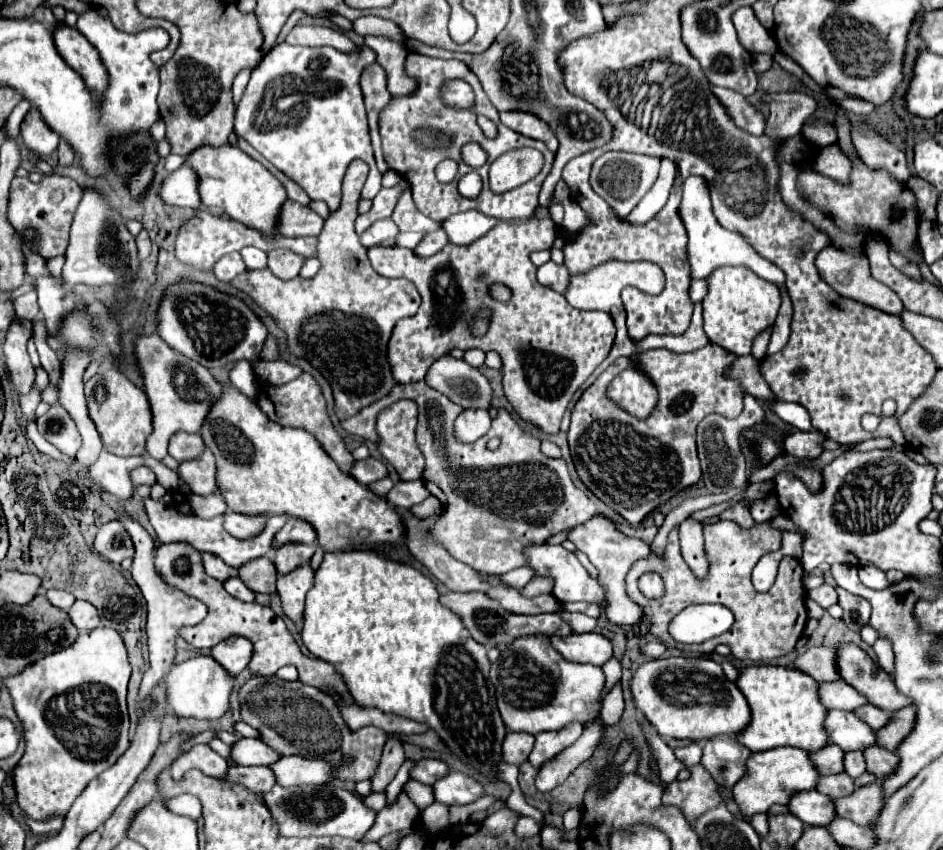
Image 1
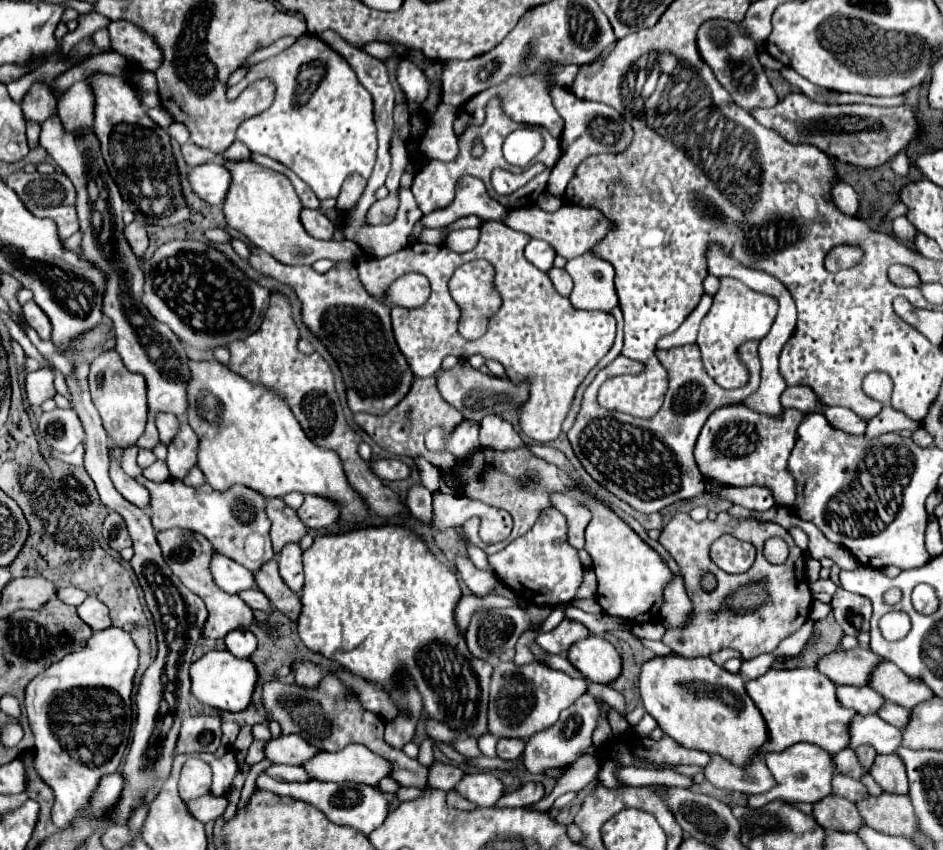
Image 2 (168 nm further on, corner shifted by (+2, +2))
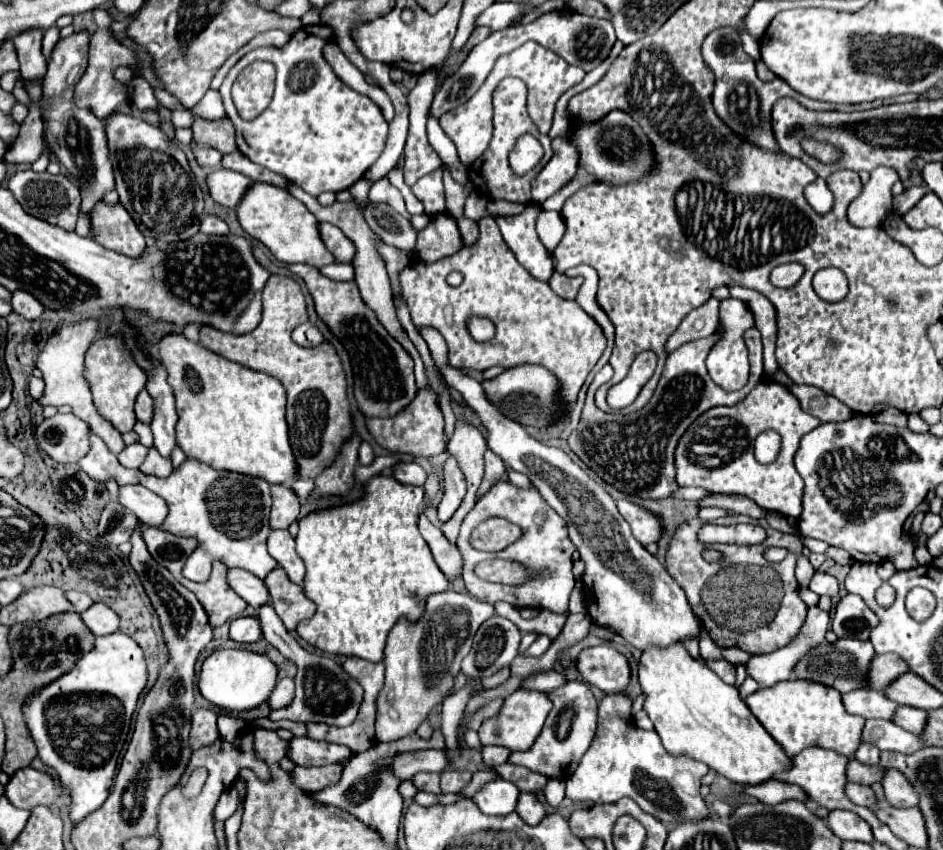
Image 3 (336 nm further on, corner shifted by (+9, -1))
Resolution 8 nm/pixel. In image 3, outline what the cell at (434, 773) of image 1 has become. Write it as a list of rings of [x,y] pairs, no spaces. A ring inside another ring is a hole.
[[[445,769],[441,773],[441,789],[443,793],[459,793],[463,787],[469,785],[473,773],[471,771],[451,771]]]

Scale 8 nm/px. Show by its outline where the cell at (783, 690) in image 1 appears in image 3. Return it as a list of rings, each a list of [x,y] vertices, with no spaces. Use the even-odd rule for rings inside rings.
[[[801,679],[779,681],[773,687],[763,687],[749,695],[747,707],[767,729],[767,733],[787,751],[789,757],[795,757],[799,755],[799,751],[813,745],[823,749],[835,749],[841,755],[853,757],[853,753],[861,745],[861,731],[865,719],[847,713],[841,701],[841,693],[821,683]]]

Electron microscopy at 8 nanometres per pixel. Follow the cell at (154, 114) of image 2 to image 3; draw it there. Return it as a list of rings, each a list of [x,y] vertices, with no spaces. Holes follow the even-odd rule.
[[[135,77],[131,83],[129,83],[129,95],[131,95],[131,101],[133,105],[139,109],[139,111],[145,111],[145,109],[153,109],[157,111],[159,103],[153,95],[153,89],[151,85],[143,79],[143,77]]]

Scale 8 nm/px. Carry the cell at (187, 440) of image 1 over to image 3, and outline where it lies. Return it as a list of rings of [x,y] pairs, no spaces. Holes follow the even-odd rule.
[[[145,389],[137,395],[135,415],[137,415],[137,419],[141,419],[143,423],[151,423],[151,419],[153,419],[153,399],[151,399],[151,395],[149,395]]]

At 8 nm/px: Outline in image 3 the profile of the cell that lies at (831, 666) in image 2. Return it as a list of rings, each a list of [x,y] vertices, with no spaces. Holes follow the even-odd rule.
[[[895,653],[875,655],[875,659],[871,663],[871,671],[869,671],[871,689],[885,691],[889,683],[893,683],[899,675],[903,675],[907,671],[909,671],[909,667],[907,667],[907,663],[903,663],[903,659],[899,659],[899,655],[895,655]]]

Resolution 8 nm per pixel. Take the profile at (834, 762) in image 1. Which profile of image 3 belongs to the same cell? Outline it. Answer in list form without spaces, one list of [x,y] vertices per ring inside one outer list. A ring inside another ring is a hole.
[[[851,759],[847,765],[847,777],[853,783],[863,783],[863,785],[873,785],[875,781],[883,779],[885,769],[879,765],[863,765],[857,759]]]

